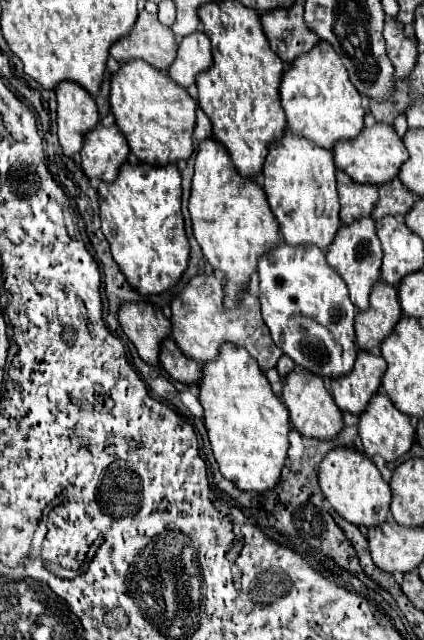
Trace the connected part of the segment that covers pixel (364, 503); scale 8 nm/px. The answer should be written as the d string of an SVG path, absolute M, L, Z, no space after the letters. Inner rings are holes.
M337 448L327 452L327 456L319 464L319 486L331 506L347 518L355 526L377 526L389 518L389 504L391 504L391 490L389 484L381 478L377 466L357 450Z

